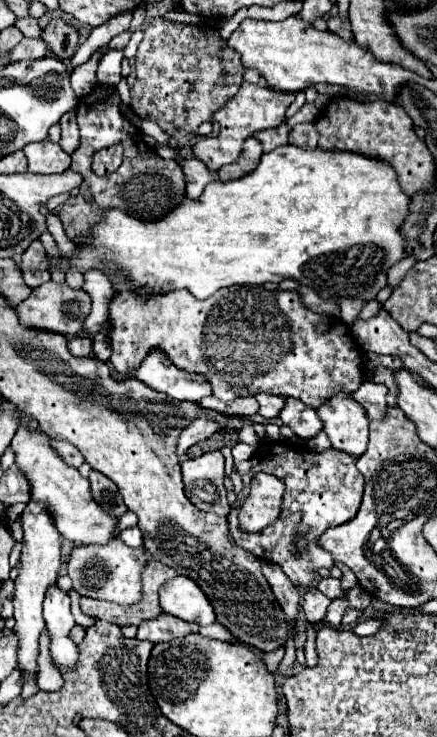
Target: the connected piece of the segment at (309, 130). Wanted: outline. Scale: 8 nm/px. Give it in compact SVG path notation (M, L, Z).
M299 123L289 133L289 143L301 149L315 149L317 147L317 129L313 123Z

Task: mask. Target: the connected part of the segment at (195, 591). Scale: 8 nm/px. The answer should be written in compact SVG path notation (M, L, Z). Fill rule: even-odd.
M177 577L165 583L159 591L161 609L193 625L211 625L217 621L211 601L205 597L201 587L187 577Z

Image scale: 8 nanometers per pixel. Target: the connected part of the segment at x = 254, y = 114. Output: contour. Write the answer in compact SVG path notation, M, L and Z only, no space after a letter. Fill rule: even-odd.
M241 83L239 93L229 101L229 105L221 107L219 111L213 113L213 121L219 125L217 135L207 135L193 143L193 155L203 161L209 169L217 171L227 163L235 163L243 151L245 139L249 139L255 131L261 129L271 129L279 127L285 121L285 111L287 107L295 101L295 93L279 93L263 85L251 85L251 83Z

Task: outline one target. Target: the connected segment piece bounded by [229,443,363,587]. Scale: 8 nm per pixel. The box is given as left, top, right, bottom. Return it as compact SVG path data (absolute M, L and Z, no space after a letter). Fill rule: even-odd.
M263 443L255 449L251 459L243 461L239 467L241 477L243 477L243 493L237 497L237 507L231 509L229 513L229 531L235 543L249 553L253 553L261 561L271 561L279 563L283 573L299 587L311 585L319 575L317 571L321 567L331 569L333 567L333 557L317 545L319 535L329 529L347 523L349 519L355 517L361 497L363 497L363 475L355 467L355 459L337 449L327 449L323 453L315 453L305 447L297 445L287 445L287 443ZM257 471L273 473L279 479L285 479L287 491L281 507L281 515L275 521L275 525L267 527L261 533L241 533L237 513L241 499L247 499L249 495L249 483L251 477Z

